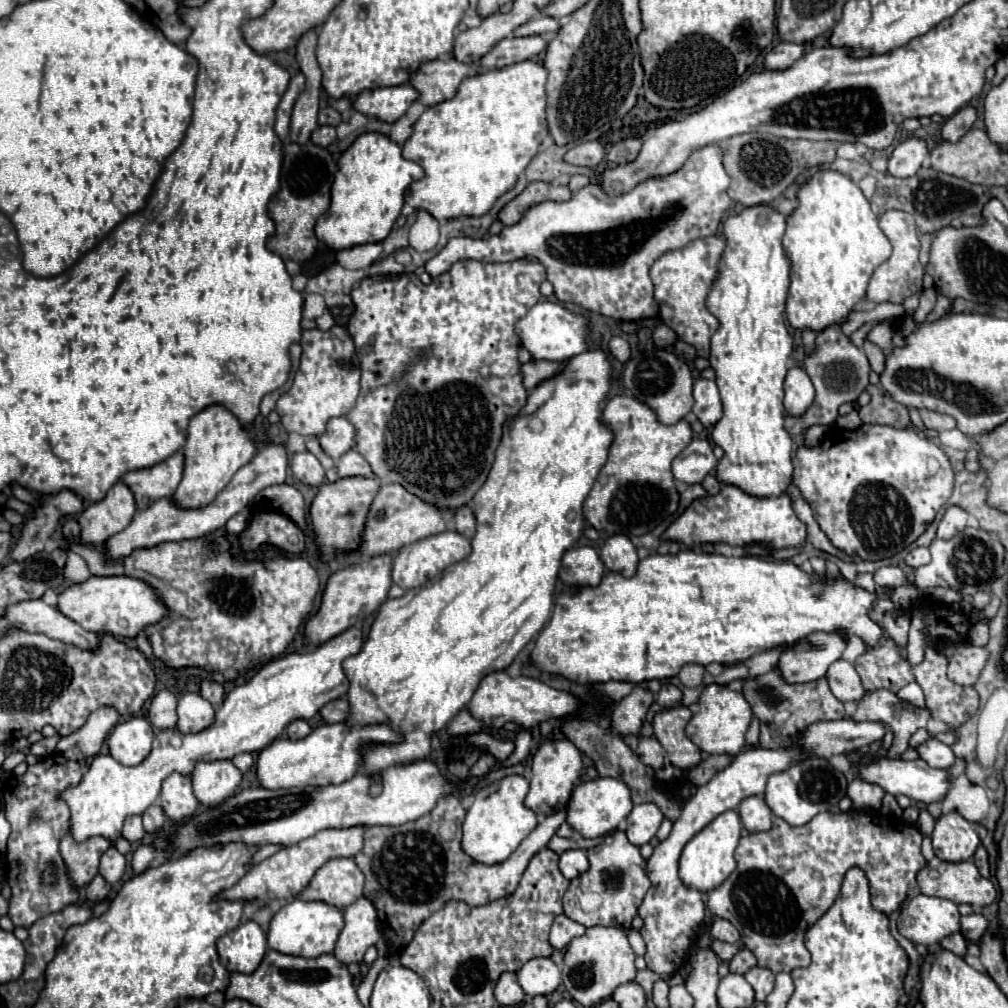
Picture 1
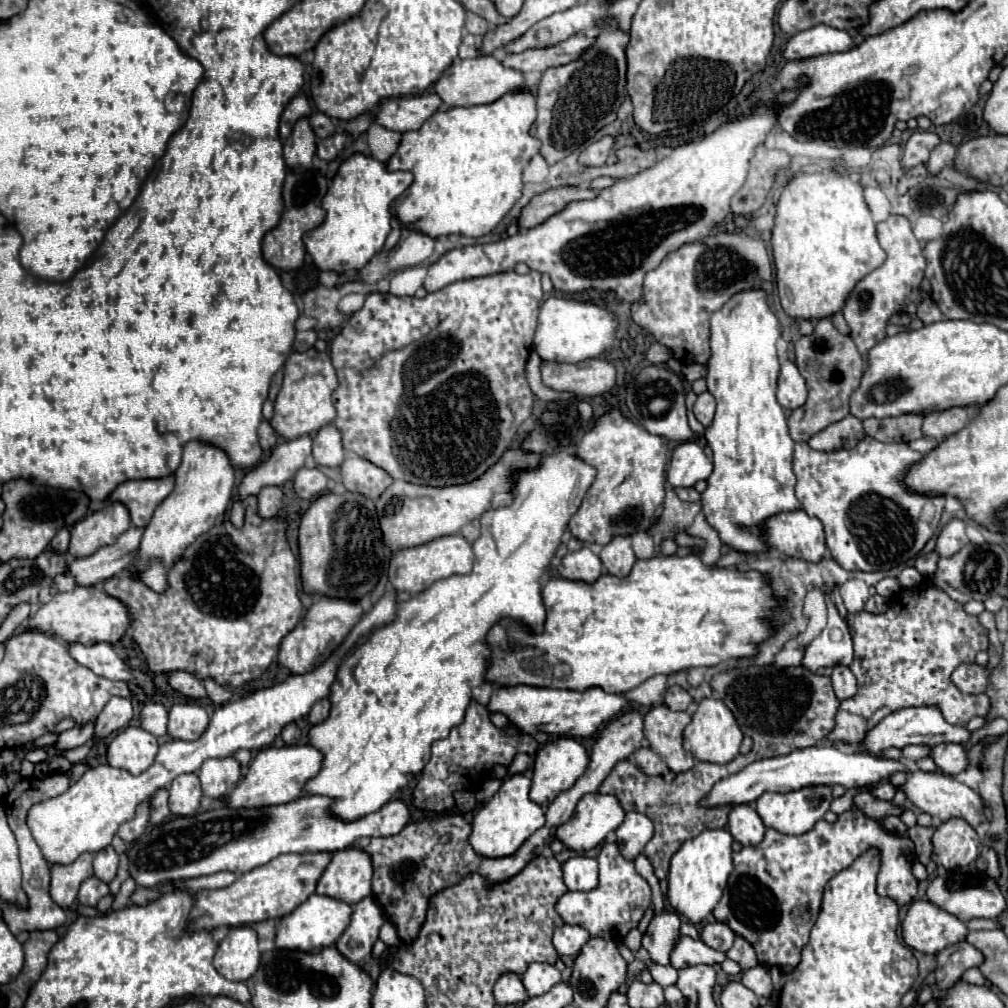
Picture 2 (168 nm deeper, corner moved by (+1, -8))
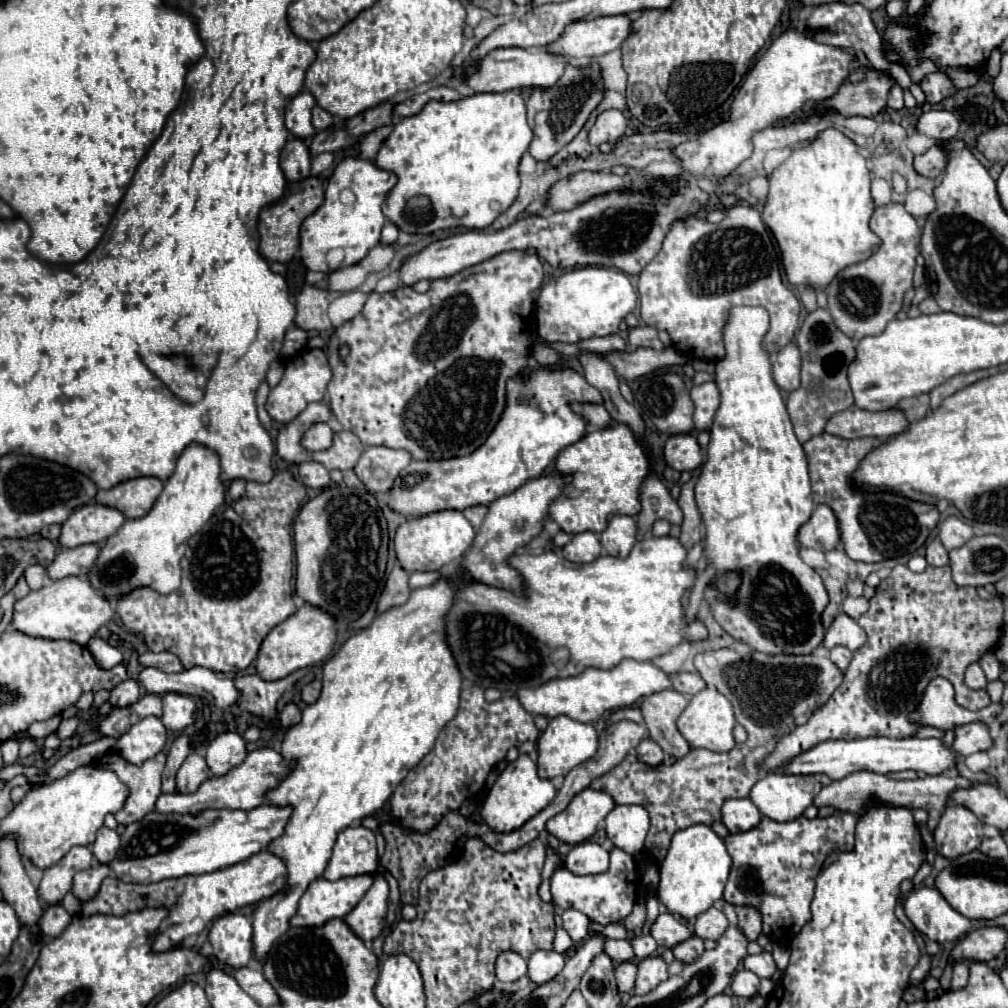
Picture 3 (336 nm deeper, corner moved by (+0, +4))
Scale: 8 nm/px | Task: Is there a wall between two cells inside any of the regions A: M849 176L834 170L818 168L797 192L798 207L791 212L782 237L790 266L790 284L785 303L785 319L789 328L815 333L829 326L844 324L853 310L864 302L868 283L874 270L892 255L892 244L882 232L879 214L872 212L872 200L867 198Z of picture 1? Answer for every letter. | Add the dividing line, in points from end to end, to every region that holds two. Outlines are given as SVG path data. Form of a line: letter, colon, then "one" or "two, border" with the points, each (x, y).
A: one

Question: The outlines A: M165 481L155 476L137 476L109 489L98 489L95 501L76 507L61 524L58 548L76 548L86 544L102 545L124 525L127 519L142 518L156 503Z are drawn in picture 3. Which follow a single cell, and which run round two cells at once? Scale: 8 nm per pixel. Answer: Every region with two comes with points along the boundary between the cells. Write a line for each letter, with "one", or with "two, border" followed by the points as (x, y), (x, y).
A: two, border (94, 501), (115, 507), (126, 519)

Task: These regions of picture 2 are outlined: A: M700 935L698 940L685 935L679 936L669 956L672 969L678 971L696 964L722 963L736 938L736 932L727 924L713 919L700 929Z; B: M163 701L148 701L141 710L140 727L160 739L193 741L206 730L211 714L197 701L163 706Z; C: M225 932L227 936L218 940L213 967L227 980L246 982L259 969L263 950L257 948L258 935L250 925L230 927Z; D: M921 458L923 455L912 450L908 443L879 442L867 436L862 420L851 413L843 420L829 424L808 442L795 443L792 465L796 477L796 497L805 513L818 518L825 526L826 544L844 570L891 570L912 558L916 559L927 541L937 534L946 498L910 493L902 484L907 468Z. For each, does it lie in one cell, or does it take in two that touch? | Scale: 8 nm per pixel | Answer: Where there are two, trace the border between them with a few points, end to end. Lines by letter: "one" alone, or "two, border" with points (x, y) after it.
A: two, border (700, 939), (712, 949), (718, 949), (725, 953)
B: two, border (168, 706), (167, 722), (167, 737)
C: one
D: two, border (865, 434), (849, 448), (820, 450), (807, 443)

